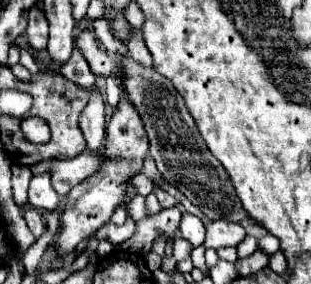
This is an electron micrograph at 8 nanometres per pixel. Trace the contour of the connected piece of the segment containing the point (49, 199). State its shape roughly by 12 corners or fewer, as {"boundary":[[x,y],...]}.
{"boundary":[[35,175],[29,185],[29,205],[53,211],[59,195],[49,175]]}

